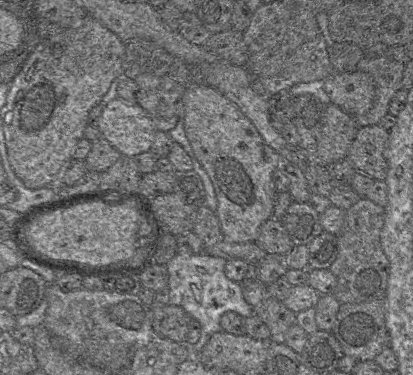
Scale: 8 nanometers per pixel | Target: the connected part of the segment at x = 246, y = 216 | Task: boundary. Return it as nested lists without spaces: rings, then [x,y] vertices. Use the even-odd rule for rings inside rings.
[[[191,84],[187,88],[183,96],[183,106],[184,106],[184,126],[185,126],[186,136],[192,146],[192,149],[195,153],[196,158],[198,159],[201,166],[210,177],[215,190],[215,194],[217,198],[217,208],[215,213],[218,217],[218,220],[221,226],[223,238],[235,243],[256,242],[262,225],[267,220],[272,218],[273,207],[275,204],[275,194],[277,192],[275,189],[275,184],[273,182],[273,174],[277,169],[283,166],[283,160],[281,158],[281,155],[277,153],[273,148],[271,148],[264,141],[260,133],[257,131],[256,127],[244,115],[244,113],[232,101],[230,101],[227,97],[225,97],[222,93],[220,93],[215,88],[208,86],[206,84]]]

